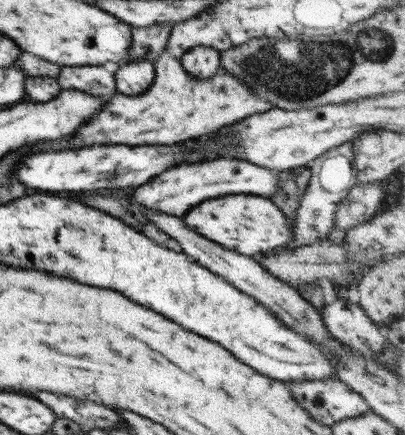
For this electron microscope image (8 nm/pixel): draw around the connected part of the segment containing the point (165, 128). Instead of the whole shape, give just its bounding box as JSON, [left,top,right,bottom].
[29,50,273,154]

